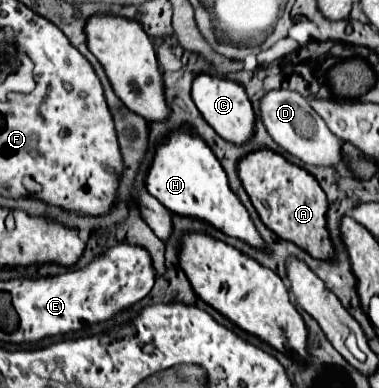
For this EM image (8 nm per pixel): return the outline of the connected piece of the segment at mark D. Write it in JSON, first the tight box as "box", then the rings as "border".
{"box":[260,90,342,168],"border":[[[292,90],[268,92],[260,102],[260,116],[272,140],[288,154],[296,156],[300,162],[312,164],[312,166],[328,166],[328,168],[336,168],[342,162],[340,138],[336,138],[328,130],[326,122],[314,112],[310,102],[298,92],[292,92]]]}

